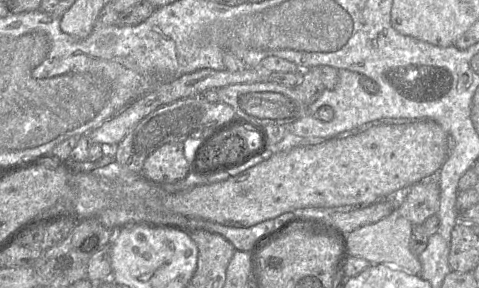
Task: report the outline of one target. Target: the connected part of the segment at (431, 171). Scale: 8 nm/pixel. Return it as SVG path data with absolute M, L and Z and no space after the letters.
M429 118L403 119L406 122L372 126L343 139L330 139L315 145L274 151L268 159L226 181L202 185L185 192L161 195L163 207L165 211L198 217L225 226L250 227L297 209L364 207L386 197L393 197L400 189L408 188L424 179L436 178L451 149L450 138L438 122Z

